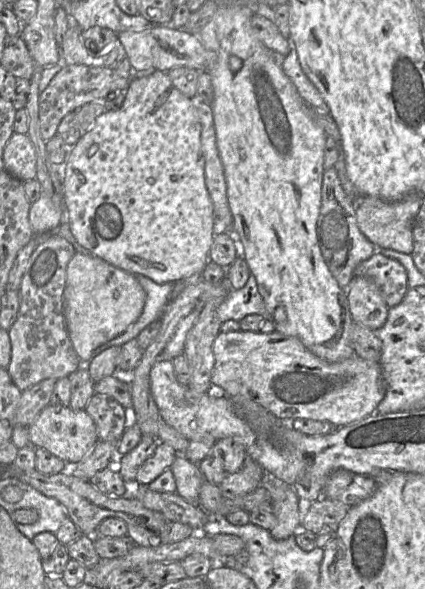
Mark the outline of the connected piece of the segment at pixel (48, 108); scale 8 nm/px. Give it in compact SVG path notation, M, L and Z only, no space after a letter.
M84 64L64 65L39 95L41 137L47 141L56 135L60 122L69 112L77 111L93 100L104 100L112 92L126 91L131 79L120 76L114 68Z

